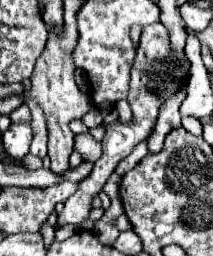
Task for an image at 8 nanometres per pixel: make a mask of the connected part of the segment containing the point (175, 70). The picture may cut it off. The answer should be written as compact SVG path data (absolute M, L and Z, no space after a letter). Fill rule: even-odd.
M161 22L145 26L143 34L141 34L141 42L137 46L135 62L131 68L131 86L129 86L129 96L127 96L131 110L133 110L133 118L131 118L131 122L113 122L111 126L107 126L107 134L103 138L103 156L95 162L93 172L85 180L79 182L79 190L65 202L65 208L63 208L63 212L59 212L59 218L57 218L59 226L65 226L65 224L81 226L85 220L89 220L89 214L93 210L93 198L103 190L103 184L107 182L107 178L111 176L115 166L123 158L127 158L131 154L131 150L147 138L147 134L151 134L151 126L155 126L155 118L159 116L163 102L171 94L185 88L185 84L189 80L189 72L191 72L191 62L187 60L185 54L183 54L181 62L173 60L167 28Z

